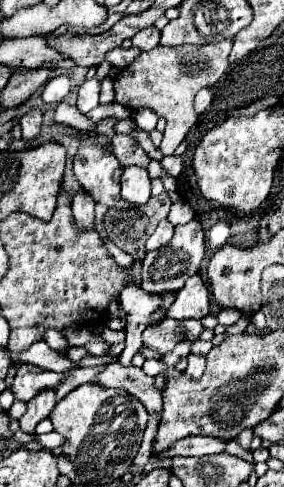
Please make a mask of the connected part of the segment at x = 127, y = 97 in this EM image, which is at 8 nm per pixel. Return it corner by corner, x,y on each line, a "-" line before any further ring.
221,40
203,46
195,44
169,46
169,48
157,46
149,52
141,52
133,64
129,64
127,68
119,70
113,76
115,102
131,110
149,108
157,116
163,116
167,120
163,142
159,146
159,150
165,156
173,154
173,150
187,136
189,128
197,122
197,114
193,108
195,94
205,86
213,86
221,78
221,74
229,68
227,56
231,52
231,44
233,44
231,40

